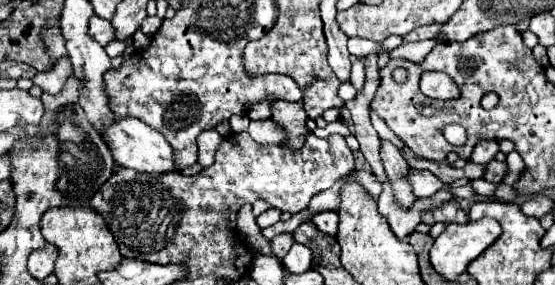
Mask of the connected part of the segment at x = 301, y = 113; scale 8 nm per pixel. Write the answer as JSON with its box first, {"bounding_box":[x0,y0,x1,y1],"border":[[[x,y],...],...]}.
{"bounding_box":[270,101,310,151],"border":[[[274,101],[270,105],[270,119],[286,133],[284,143],[290,151],[300,151],[306,143],[306,137],[310,135],[310,129],[306,127],[306,111],[302,103],[288,103],[288,101]]]}

